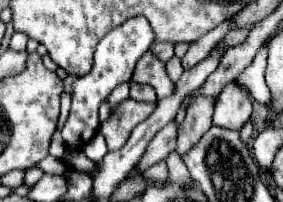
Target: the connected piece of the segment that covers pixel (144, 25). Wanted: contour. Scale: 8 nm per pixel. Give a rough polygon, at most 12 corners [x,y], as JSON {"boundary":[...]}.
{"boundary":[[145,19],[115,27],[73,83],[63,143],[83,149],[99,105],[129,81],[155,35]]}

